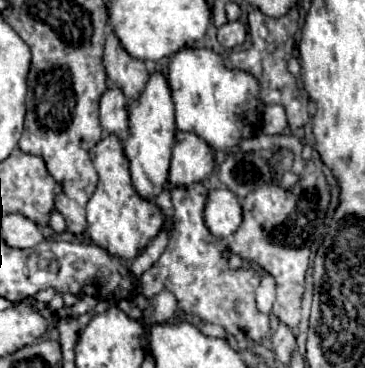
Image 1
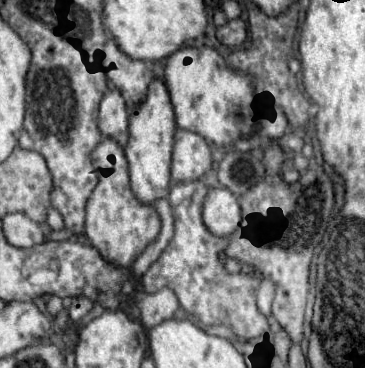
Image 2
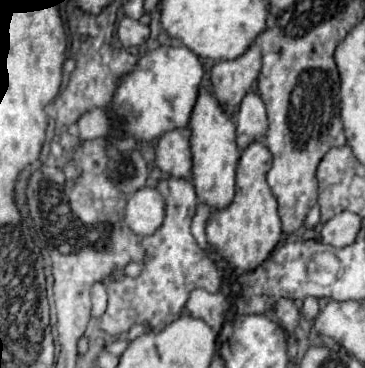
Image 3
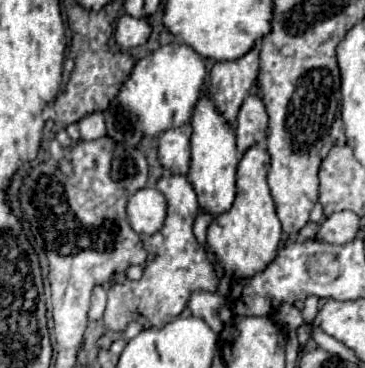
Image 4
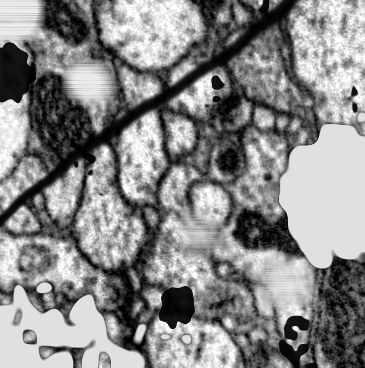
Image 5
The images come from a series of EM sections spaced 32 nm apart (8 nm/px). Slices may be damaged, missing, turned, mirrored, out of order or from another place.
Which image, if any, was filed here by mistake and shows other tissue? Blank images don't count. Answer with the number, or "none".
none

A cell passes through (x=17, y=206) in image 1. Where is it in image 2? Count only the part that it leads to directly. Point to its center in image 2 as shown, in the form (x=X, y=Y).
(x=22, y=184)

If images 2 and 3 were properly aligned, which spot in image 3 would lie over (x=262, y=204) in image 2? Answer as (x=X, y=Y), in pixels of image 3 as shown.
(x=102, y=204)

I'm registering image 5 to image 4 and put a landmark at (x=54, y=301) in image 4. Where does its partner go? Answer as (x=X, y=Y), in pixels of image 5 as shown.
(x=307, y=297)

